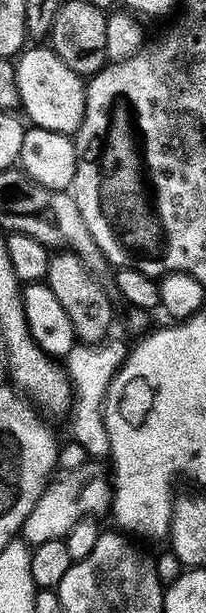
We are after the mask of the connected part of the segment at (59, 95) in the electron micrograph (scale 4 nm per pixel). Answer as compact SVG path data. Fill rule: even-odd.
M37 44L34 50L26 49L16 59L17 83L21 97L20 109L33 126L47 128L70 136L76 135L85 111L85 87L81 75L71 72L52 48ZM29 50L29 51L28 51ZM29 118L30 119L29 119Z

